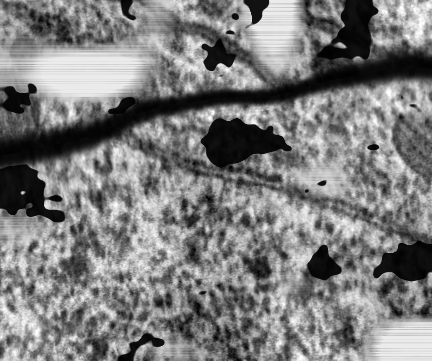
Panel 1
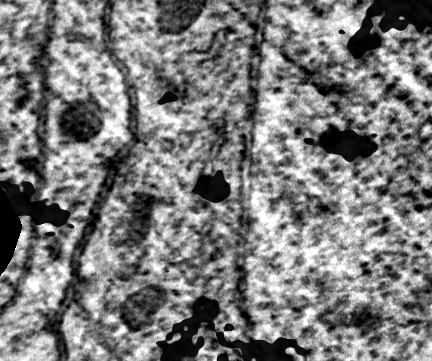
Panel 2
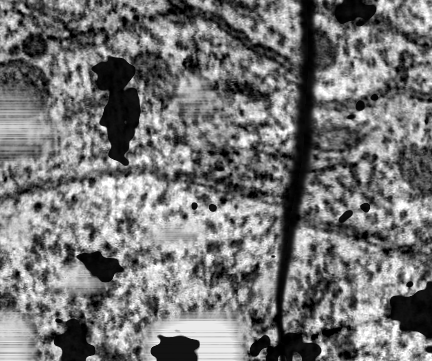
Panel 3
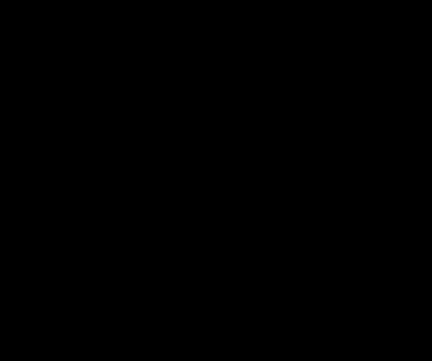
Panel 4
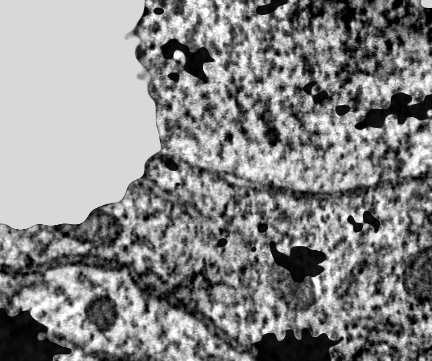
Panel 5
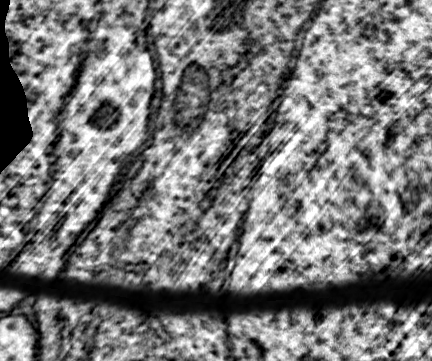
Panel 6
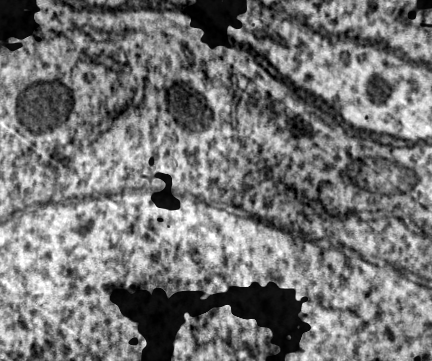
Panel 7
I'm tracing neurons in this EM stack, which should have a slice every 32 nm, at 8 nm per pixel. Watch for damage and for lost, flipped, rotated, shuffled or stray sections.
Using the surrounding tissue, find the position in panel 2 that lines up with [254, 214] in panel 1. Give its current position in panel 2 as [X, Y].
[280, 154]

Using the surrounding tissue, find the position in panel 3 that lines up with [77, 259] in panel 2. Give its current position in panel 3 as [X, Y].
[213, 19]

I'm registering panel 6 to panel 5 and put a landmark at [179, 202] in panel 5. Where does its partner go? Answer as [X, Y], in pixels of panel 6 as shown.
[213, 188]

